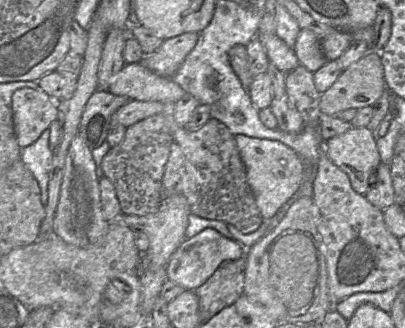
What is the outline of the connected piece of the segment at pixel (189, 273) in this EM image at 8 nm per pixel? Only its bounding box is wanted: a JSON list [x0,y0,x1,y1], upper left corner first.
[166,229,243,291]

